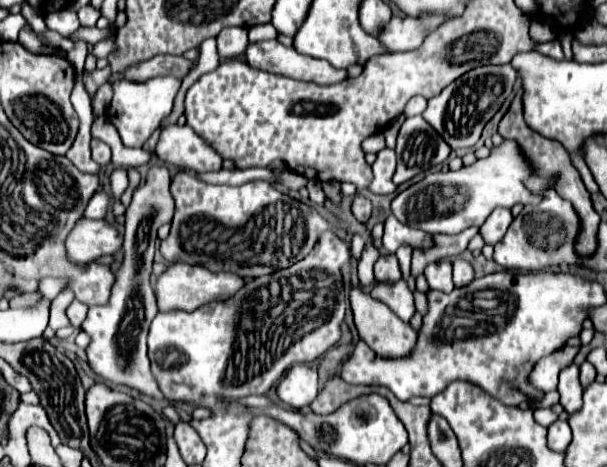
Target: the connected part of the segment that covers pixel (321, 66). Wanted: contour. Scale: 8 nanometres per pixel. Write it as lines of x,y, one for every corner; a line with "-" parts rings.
277,38
249,44
245,50
245,58
255,68
289,76
295,80
333,84
347,78
345,70
337,70
325,60
299,54
293,46
283,46

